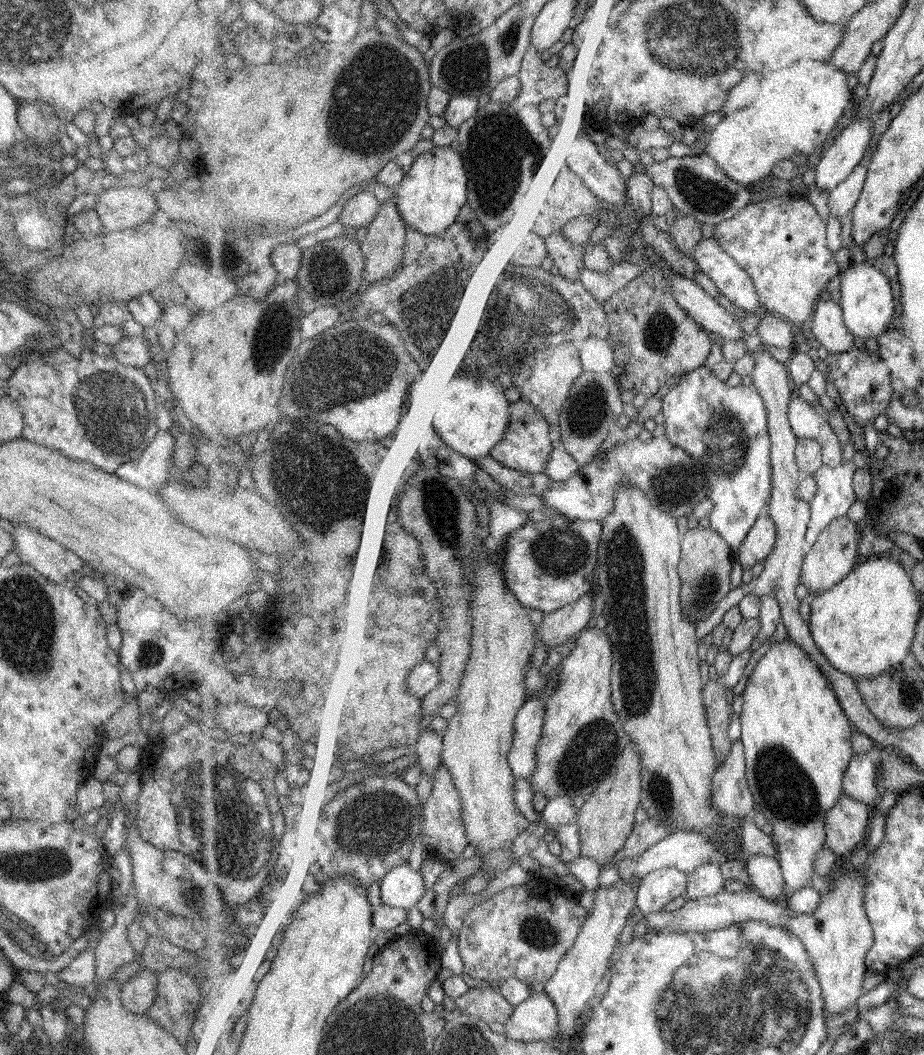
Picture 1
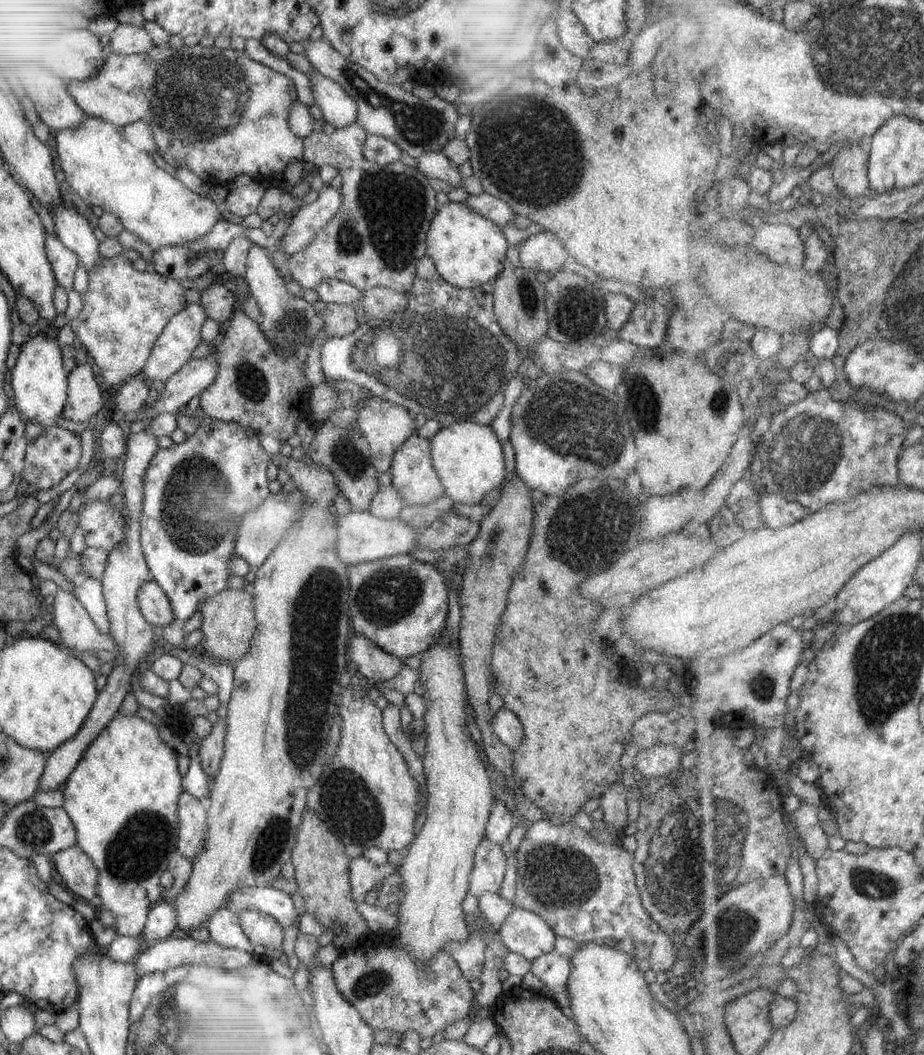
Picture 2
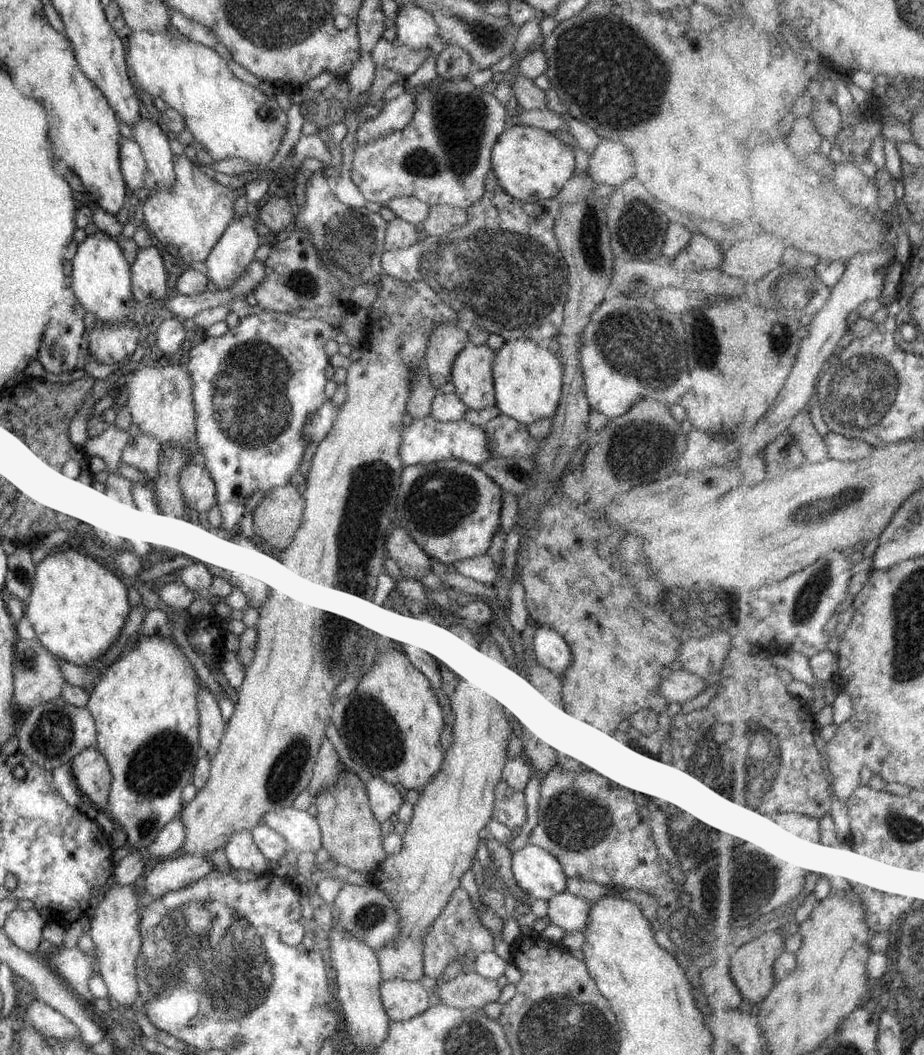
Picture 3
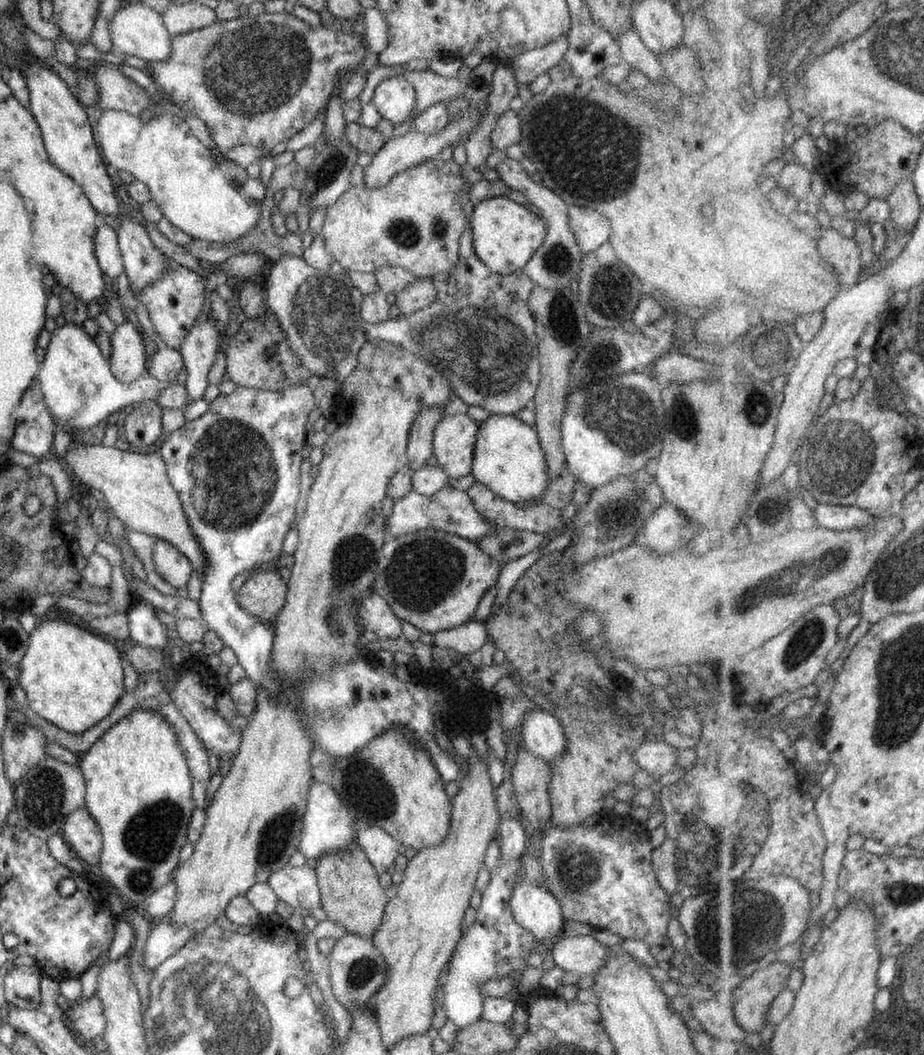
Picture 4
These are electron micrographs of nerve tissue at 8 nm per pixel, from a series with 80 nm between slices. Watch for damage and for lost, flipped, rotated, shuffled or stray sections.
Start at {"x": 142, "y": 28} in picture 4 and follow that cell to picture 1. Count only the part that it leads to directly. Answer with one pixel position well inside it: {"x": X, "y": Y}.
{"x": 833, "y": 1}

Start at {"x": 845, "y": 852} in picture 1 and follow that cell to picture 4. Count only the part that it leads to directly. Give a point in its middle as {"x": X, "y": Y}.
{"x": 80, "y": 832}

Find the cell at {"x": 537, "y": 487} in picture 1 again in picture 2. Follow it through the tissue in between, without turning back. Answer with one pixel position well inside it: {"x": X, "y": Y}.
{"x": 421, "y": 517}

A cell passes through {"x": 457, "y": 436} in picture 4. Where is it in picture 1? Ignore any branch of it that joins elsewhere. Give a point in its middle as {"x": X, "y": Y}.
{"x": 527, "y": 444}

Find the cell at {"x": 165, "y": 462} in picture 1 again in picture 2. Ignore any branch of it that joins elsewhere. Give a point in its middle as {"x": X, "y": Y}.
{"x": 777, "y": 513}

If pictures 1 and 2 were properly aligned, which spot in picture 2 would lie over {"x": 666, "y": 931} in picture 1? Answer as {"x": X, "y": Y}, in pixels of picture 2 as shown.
{"x": 259, "y": 971}

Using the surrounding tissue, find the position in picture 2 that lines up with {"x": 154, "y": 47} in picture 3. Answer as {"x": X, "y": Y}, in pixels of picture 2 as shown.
{"x": 82, "y": 152}

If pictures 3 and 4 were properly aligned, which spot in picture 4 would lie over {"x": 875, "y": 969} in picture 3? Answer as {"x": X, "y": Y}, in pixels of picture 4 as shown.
{"x": 879, "y": 1007}

